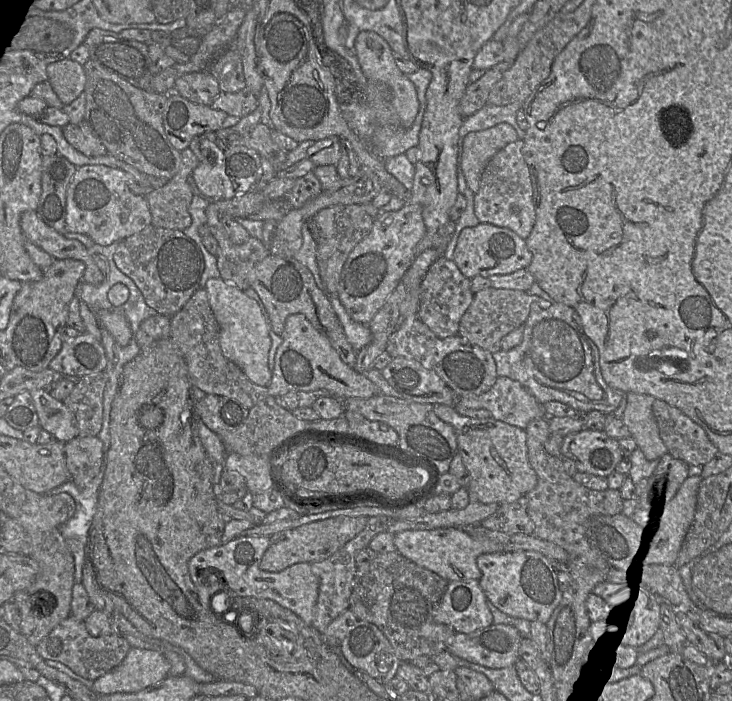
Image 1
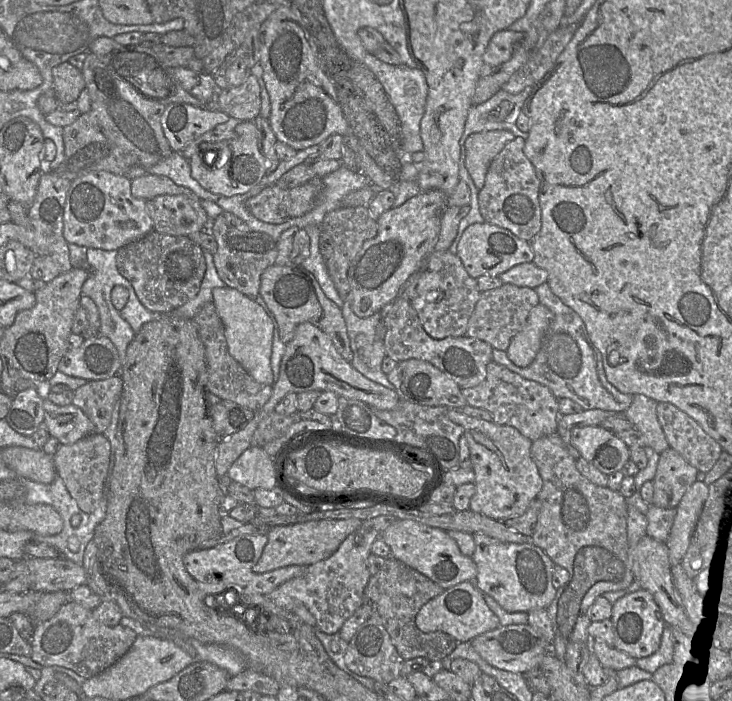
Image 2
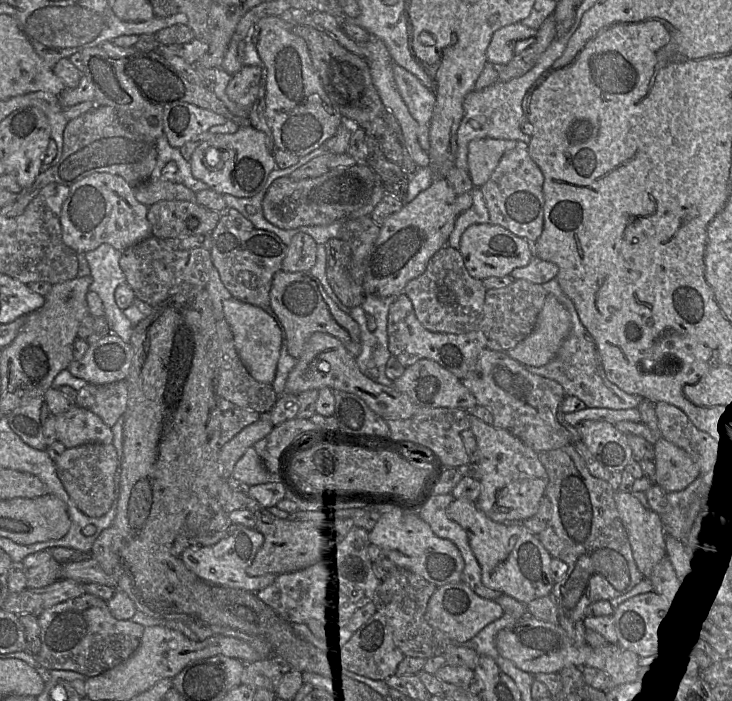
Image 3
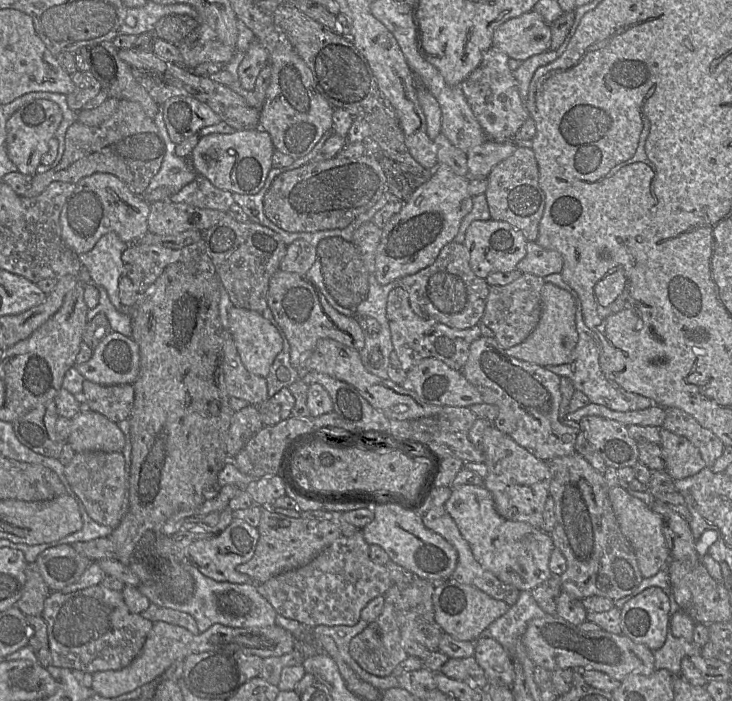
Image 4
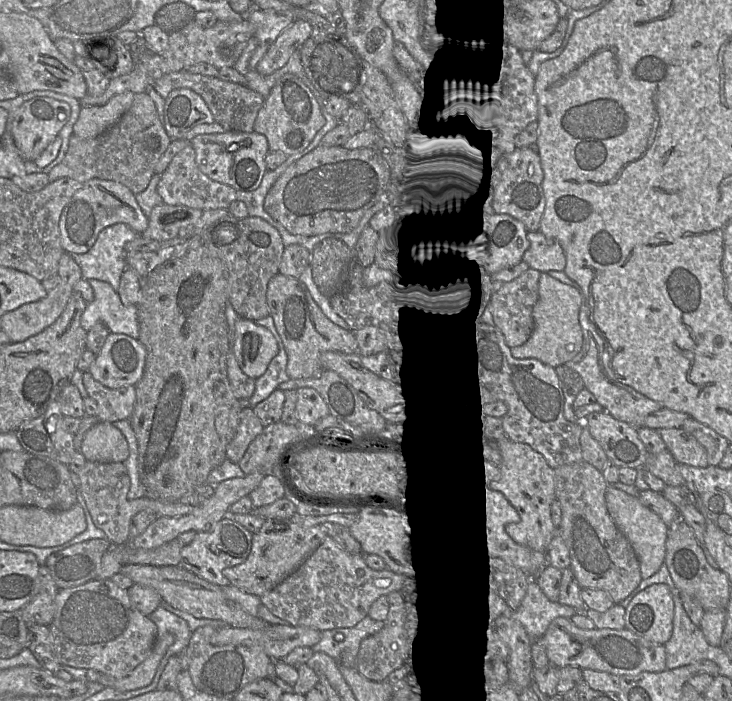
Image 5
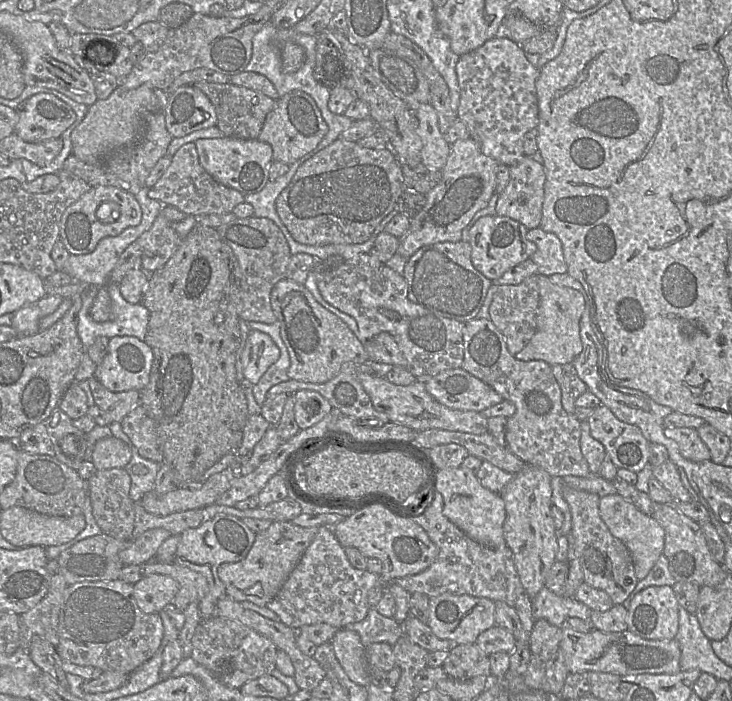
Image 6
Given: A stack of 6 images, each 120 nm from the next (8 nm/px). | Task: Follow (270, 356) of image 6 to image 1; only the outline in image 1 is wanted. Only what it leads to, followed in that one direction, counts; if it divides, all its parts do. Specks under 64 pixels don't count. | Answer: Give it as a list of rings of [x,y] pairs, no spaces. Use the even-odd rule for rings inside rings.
[[[221,277],[210,278],[203,289],[207,292],[211,310],[219,326],[223,355],[239,366],[253,383],[267,387],[272,378],[272,371],[268,366],[272,342],[258,303]]]

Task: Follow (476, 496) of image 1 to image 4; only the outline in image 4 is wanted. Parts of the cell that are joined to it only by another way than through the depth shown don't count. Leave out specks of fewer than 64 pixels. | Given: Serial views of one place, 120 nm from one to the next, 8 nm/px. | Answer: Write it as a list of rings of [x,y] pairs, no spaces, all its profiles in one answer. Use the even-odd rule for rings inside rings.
[[[494,425],[484,430],[483,452],[488,469],[484,487],[492,494],[499,515],[507,520],[526,522],[541,529],[551,482],[551,473],[546,461],[536,458]]]

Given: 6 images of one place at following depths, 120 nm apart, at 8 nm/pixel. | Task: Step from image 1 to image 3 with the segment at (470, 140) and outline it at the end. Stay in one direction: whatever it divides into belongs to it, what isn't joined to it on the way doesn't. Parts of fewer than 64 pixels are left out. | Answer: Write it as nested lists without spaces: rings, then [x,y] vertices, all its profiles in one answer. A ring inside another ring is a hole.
[[[481,138],[468,143],[468,173],[474,187],[480,188],[486,183],[497,167],[502,156],[515,148],[517,141],[514,139]]]

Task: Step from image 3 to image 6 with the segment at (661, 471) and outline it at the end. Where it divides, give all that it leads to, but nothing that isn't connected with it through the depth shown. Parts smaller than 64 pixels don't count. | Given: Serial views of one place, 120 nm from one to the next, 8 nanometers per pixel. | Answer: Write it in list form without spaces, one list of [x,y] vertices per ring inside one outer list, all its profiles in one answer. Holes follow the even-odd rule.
[[[667,427],[664,434],[677,443],[681,455],[686,459],[693,462],[711,460],[710,450],[695,428]]]

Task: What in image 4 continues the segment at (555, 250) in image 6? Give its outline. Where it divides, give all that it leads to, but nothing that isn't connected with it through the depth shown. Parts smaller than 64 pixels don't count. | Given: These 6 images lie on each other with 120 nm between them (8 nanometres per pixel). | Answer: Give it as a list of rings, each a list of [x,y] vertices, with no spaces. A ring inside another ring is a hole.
[[[528,241],[527,253],[517,264],[517,269],[522,273],[531,273],[543,278],[552,273],[561,273],[563,257],[559,252],[546,249],[536,241]]]

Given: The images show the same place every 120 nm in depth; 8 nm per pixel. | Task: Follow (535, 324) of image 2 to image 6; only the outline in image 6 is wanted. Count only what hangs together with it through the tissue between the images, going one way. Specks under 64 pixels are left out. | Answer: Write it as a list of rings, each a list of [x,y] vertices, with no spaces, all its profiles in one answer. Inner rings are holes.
[[[545,275],[537,276],[539,289],[537,331],[514,357],[521,361],[542,360],[551,366],[572,363],[582,350],[580,320],[585,310],[585,297],[578,290],[553,284]]]

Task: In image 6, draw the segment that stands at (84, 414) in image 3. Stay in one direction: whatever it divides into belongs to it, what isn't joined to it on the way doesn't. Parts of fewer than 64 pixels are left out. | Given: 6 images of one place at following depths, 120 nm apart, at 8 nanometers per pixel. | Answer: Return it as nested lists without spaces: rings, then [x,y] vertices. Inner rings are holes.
[[[114,436],[98,440],[90,454],[90,460],[97,470],[123,468],[131,457],[130,447]]]

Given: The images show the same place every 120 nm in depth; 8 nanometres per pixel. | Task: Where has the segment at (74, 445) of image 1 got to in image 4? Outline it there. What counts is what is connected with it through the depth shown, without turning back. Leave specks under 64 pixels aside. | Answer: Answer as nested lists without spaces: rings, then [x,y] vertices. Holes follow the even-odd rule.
[[[76,452],[65,465],[65,477],[79,497],[89,517],[98,524],[115,528],[129,512],[128,482],[124,456],[121,452]]]

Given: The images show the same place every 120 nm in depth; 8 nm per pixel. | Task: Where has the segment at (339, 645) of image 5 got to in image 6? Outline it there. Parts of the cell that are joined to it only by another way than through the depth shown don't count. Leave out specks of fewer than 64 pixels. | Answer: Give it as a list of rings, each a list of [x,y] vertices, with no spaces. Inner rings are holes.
[[[370,608],[362,621],[347,624],[344,629],[358,633],[365,648],[378,642],[394,646],[398,639],[405,634],[402,624],[393,617],[387,618],[381,615],[375,608]]]

